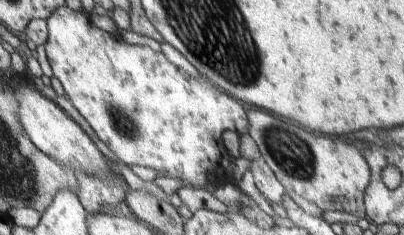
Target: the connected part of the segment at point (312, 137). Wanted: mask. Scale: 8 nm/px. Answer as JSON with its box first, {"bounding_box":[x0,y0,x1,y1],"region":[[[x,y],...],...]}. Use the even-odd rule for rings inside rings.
{"bounding_box":[247,106,371,218],"region":[[[251,106],[247,110],[250,122],[249,135],[258,145],[261,156],[269,168],[277,175],[289,192],[317,205],[321,210],[349,212],[358,218],[367,218],[366,192],[371,184],[370,163],[366,155],[357,150],[357,146],[346,141],[346,138],[333,137],[329,134],[316,133],[297,122],[275,115],[269,111]]]}

